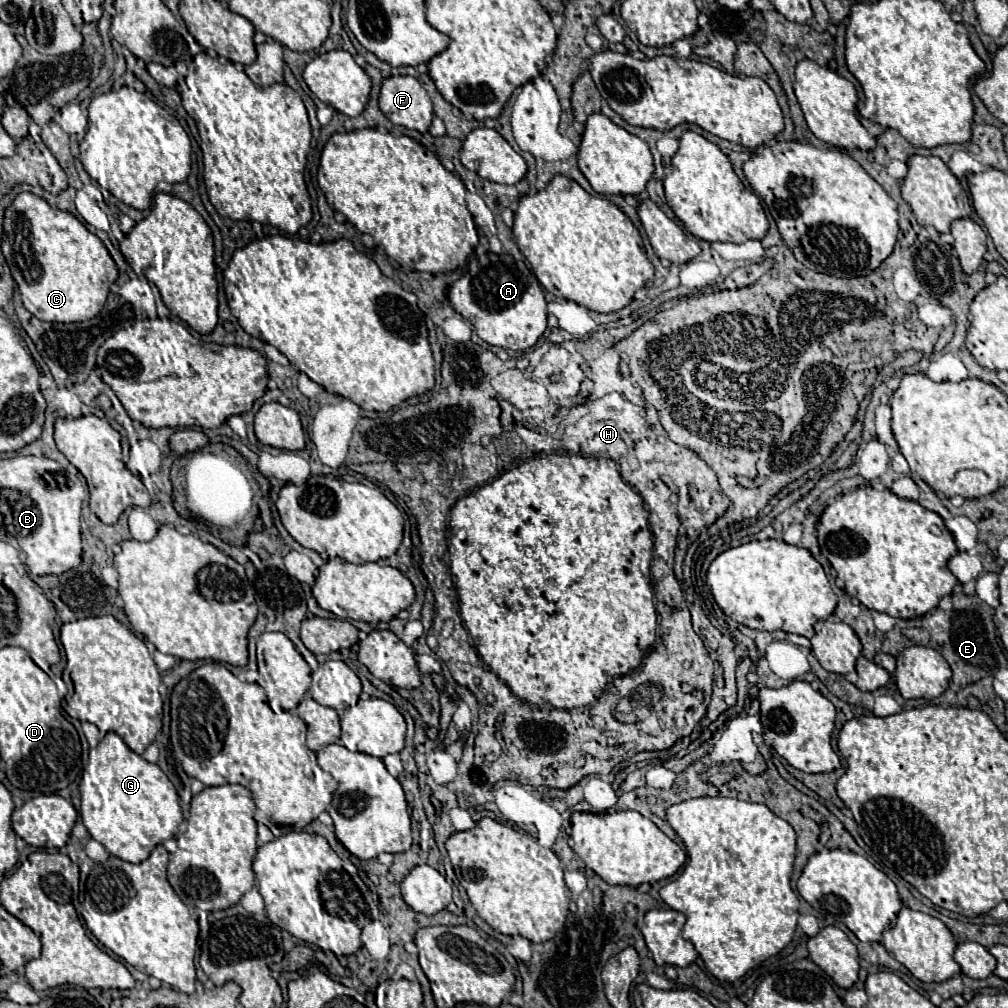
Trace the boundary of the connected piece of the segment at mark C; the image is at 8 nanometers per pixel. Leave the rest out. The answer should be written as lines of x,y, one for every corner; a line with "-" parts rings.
22,192
4,212
2,254
20,288
24,308
42,322
84,322
106,304
118,268
104,242
70,212
50,206
32,192

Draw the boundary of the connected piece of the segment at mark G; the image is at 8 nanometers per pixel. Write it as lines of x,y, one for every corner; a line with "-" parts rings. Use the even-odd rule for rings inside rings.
108,732
102,738
102,742
90,752
90,760
88,760
88,766
84,768
79,789
81,806
78,812
84,826
88,828
90,836
94,840
98,840
100,844
104,844
104,848
112,856
118,856
132,864
146,860
154,846
162,844
168,838
174,838
184,820
176,788
168,780
168,776
156,764
150,764
142,756
132,752
124,744
124,740
114,732

